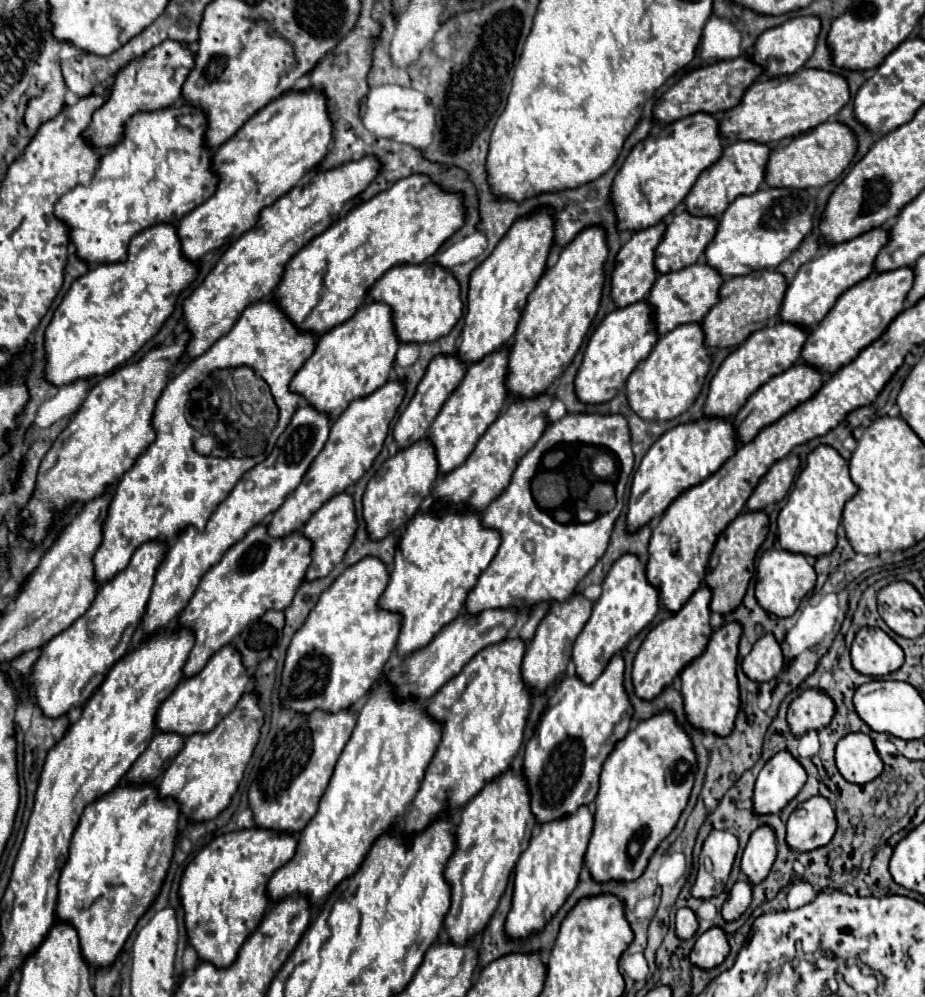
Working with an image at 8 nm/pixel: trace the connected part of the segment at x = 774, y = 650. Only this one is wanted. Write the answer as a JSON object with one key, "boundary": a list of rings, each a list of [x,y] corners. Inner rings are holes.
{"boundary":[[[769,632],[753,644],[753,648],[745,656],[741,668],[755,682],[769,682],[781,672],[783,664],[785,664],[783,650],[781,650],[779,642],[775,640],[775,636]]]}

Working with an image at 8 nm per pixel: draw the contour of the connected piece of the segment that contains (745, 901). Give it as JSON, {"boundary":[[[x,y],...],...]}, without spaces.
{"boundary":[[[743,878],[743,880],[735,882],[735,886],[731,888],[729,898],[725,900],[725,904],[721,908],[721,914],[723,914],[723,918],[727,922],[737,920],[749,908],[749,904],[751,904],[751,890],[753,890],[753,886],[749,884],[749,880]]]}

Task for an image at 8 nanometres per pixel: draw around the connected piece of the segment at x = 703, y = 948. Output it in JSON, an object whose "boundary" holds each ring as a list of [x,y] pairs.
{"boundary":[[[713,926],[697,938],[689,958],[695,966],[709,970],[719,966],[727,958],[727,954],[729,954],[727,934],[719,926]]]}

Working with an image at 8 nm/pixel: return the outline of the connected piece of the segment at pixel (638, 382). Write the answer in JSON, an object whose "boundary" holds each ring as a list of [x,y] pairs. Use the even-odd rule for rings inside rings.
{"boundary":[[[685,324],[659,336],[653,352],[643,360],[625,382],[629,406],[643,420],[673,420],[683,414],[701,392],[705,376],[709,372],[711,358],[705,350],[701,326]]]}

